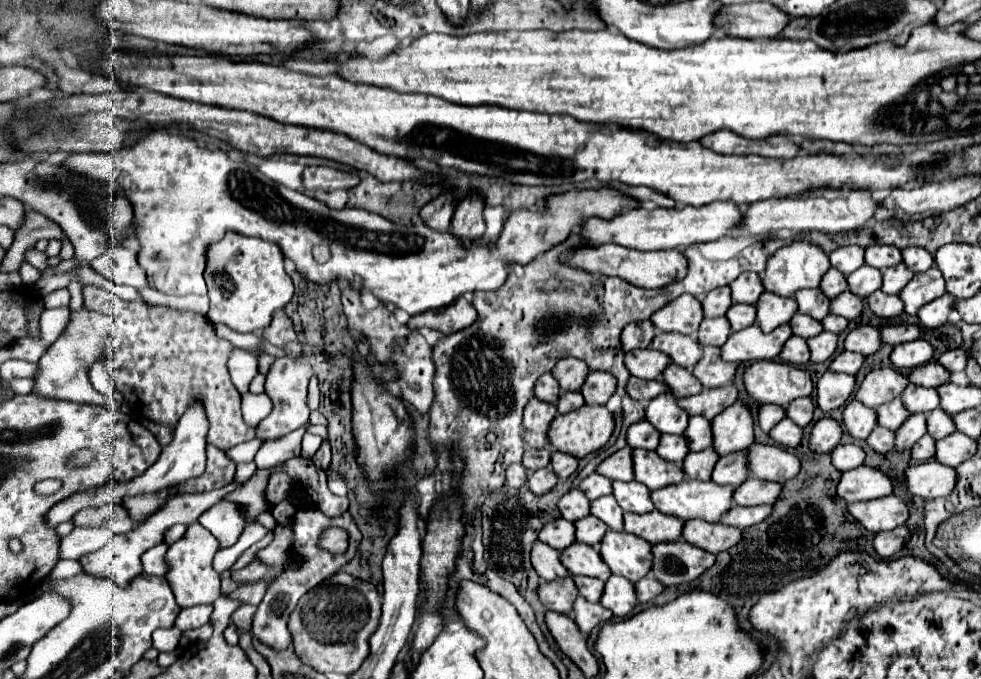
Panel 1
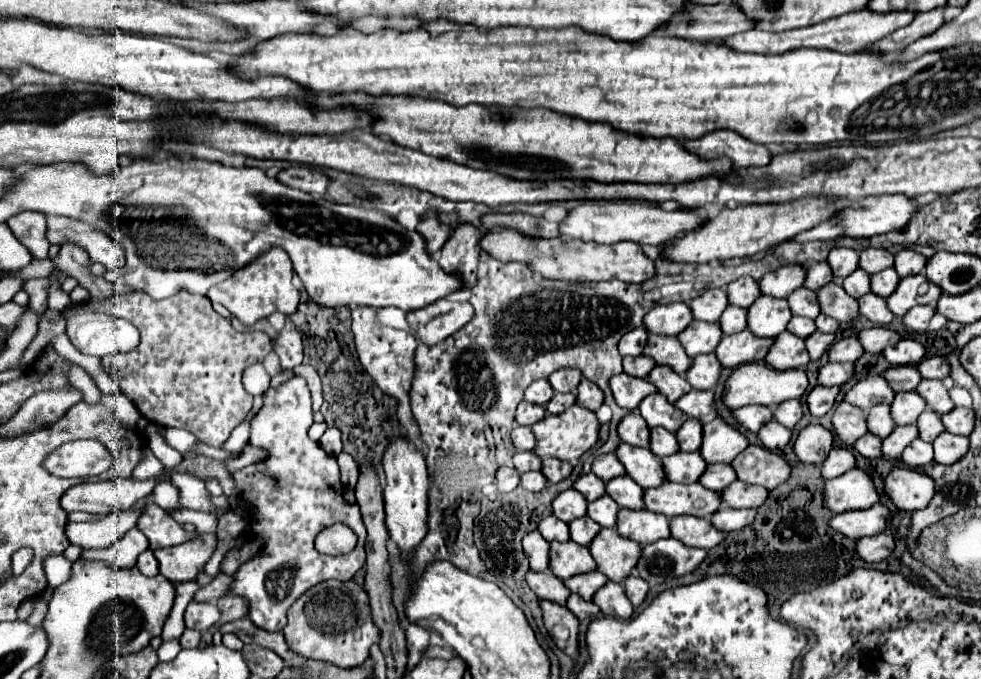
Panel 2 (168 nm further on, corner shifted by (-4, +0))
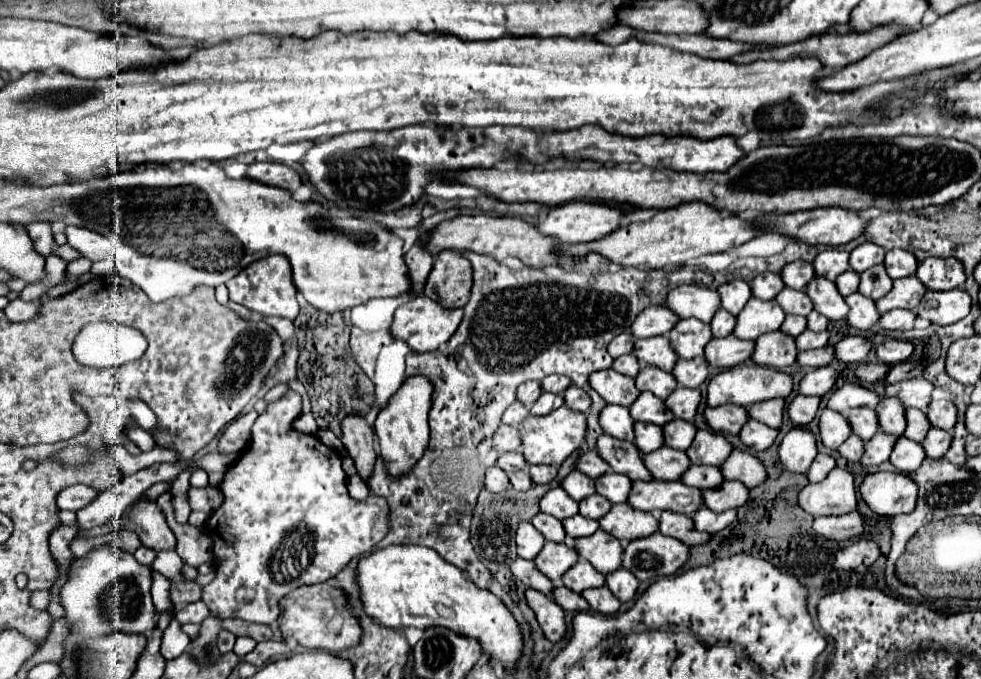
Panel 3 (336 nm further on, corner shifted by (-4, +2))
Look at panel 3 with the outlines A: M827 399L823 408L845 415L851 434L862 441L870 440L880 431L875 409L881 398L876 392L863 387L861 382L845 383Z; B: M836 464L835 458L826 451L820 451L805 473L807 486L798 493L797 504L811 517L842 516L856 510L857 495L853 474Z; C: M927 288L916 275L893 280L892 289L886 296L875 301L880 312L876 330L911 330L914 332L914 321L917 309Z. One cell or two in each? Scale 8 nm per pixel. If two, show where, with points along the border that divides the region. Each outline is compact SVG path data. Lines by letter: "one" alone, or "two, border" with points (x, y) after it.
A: two, border (874, 409), (858, 406), (849, 409), (844, 414)
B: two, border (836, 467), (819, 481), (807, 483)
C: two, border (915, 312), (910, 309), (894, 308), (881, 315)

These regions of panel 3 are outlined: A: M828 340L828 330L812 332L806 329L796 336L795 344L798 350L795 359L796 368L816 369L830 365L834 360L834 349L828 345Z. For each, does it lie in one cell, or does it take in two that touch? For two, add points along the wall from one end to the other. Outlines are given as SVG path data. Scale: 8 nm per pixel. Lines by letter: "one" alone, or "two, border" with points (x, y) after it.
A: two, border (827, 345), (812, 349), (798, 351)

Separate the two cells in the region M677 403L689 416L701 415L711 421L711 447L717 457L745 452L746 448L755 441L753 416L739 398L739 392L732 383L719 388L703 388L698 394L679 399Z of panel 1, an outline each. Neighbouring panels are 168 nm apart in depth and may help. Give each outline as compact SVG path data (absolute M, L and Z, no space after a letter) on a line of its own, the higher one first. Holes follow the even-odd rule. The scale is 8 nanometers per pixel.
M729 383L719 388L703 388L698 394L679 399L677 403L689 416L701 415L712 421L737 399L739 392L732 383Z
M740 398L712 419L711 437L711 447L717 457L745 452L753 444L753 416Z

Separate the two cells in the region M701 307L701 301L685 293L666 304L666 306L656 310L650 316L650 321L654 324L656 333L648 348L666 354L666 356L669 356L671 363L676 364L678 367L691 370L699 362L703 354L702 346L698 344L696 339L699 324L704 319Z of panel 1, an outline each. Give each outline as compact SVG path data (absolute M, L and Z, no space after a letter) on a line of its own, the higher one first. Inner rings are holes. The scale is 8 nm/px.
M688 293L656 310L650 321L656 331L675 332L697 337L699 324L704 319L701 301Z
M656 331L648 348L666 354L671 363L686 370L691 370L703 354L702 346L695 337L675 332Z

